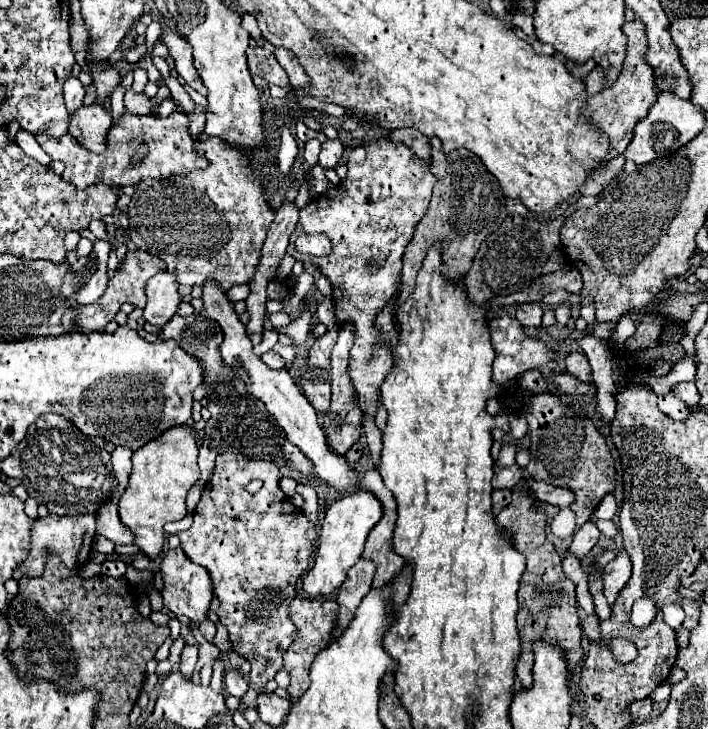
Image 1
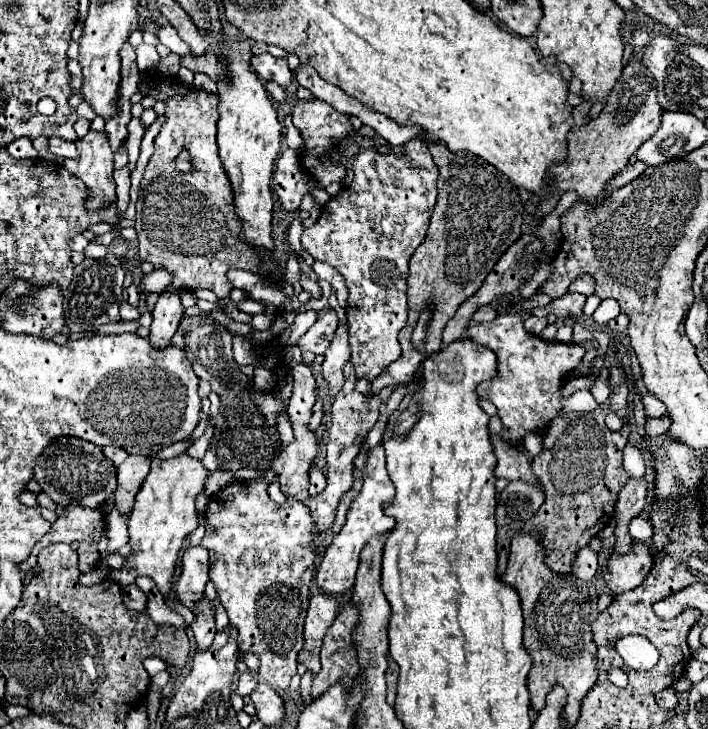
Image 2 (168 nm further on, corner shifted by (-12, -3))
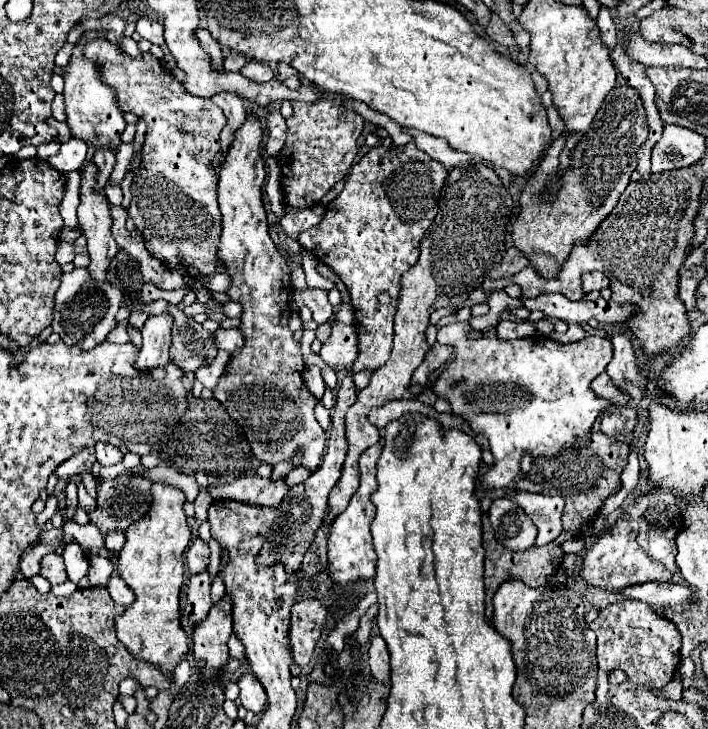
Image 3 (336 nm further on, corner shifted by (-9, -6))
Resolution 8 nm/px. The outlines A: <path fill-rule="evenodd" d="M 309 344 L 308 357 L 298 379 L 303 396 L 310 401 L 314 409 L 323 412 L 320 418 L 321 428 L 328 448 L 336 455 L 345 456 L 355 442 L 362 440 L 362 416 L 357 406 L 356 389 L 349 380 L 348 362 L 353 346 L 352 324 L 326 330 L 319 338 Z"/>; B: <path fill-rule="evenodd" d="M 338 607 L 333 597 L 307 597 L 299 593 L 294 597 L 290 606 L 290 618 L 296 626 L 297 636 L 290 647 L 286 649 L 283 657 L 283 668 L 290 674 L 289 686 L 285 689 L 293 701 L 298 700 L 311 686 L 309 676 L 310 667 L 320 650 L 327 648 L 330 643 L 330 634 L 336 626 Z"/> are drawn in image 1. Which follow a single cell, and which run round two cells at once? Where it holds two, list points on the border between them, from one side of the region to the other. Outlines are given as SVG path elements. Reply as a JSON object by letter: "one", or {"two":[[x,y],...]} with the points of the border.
{"A":{"two":[[338,328],[336,341],[329,356],[330,401],[328,409],[323,412]]},"B":"one"}

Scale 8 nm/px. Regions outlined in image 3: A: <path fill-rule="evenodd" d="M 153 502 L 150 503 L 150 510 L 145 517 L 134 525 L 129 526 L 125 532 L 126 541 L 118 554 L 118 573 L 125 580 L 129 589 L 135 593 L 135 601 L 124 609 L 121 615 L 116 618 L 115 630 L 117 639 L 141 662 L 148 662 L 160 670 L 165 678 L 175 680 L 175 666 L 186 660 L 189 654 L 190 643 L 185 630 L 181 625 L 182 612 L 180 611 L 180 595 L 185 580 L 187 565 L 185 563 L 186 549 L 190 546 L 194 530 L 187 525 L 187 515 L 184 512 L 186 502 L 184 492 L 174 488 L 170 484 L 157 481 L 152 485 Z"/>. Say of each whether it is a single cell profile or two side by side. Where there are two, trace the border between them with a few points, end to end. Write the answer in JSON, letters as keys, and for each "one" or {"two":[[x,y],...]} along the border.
{"A":"one"}

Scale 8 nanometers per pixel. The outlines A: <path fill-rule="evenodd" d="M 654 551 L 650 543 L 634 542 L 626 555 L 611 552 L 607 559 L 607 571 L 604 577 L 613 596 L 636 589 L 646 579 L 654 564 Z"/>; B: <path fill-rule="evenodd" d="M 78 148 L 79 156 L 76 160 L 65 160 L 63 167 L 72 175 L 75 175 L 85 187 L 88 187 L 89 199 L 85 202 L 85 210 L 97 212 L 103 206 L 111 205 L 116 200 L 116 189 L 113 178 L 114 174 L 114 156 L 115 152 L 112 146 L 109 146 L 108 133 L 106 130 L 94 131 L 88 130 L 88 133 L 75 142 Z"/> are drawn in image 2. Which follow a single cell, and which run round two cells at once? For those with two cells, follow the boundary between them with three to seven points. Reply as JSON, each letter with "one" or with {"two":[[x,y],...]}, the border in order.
{"A":"one","B":"one"}

